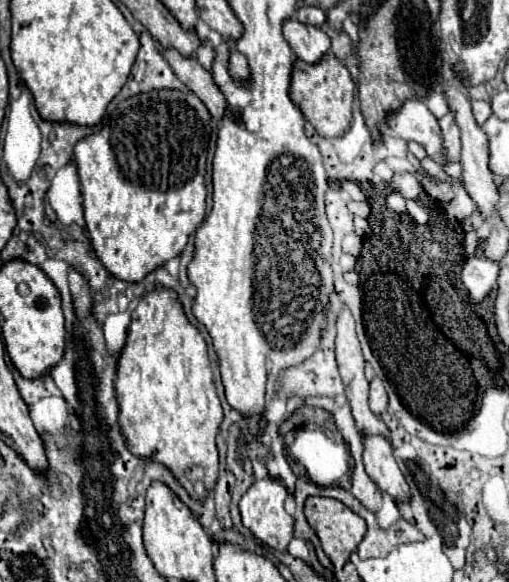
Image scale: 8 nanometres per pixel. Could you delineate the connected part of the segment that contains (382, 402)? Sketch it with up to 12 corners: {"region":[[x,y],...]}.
{"region":[[382,380],[370,382],[370,410],[380,416],[388,408]]}

